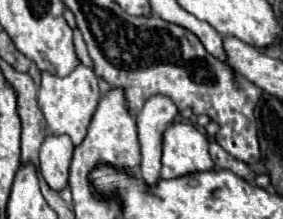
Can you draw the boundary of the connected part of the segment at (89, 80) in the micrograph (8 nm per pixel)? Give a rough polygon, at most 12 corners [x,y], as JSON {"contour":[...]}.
{"contour":[[87,66],[43,74],[39,108],[55,136],[87,136],[101,92]]}

